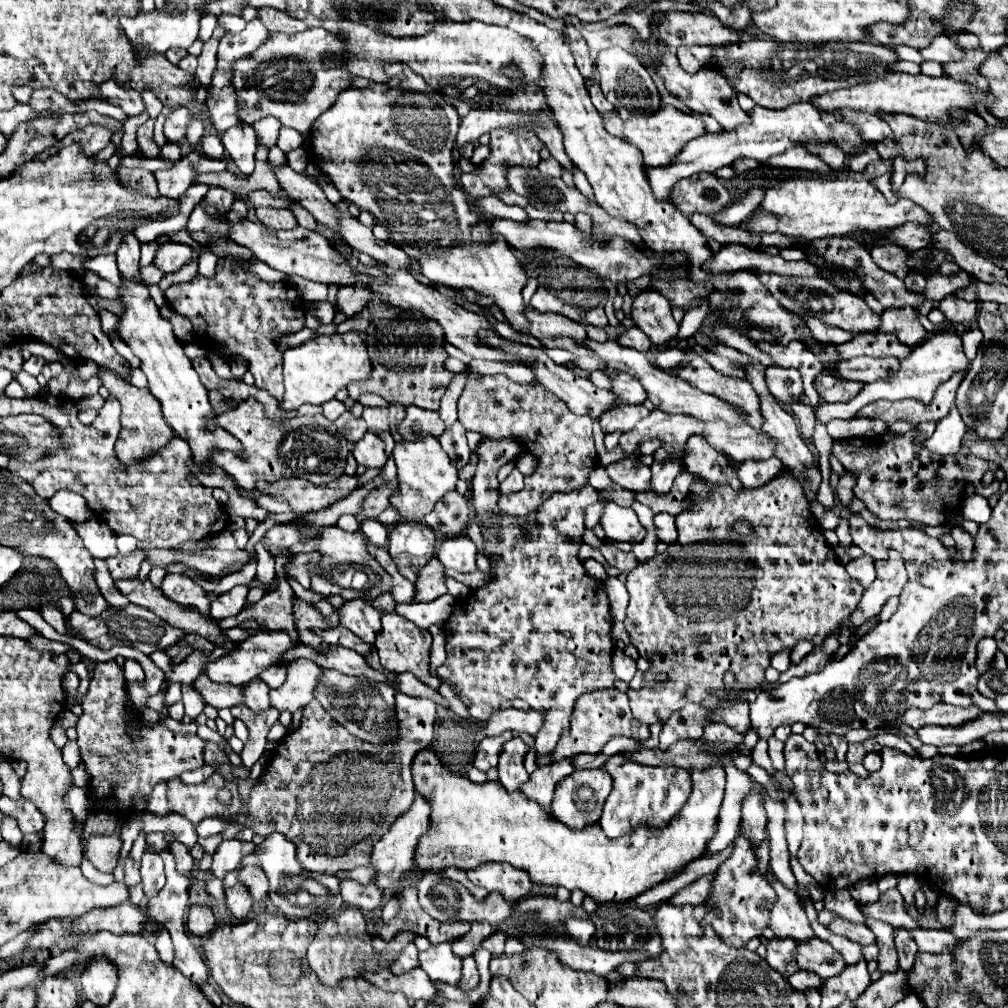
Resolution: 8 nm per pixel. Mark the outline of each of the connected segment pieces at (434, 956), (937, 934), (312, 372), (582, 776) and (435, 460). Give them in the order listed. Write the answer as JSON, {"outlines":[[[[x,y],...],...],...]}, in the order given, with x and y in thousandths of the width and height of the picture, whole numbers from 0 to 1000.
{"outlines":[[[[444,935],[427,938],[425,942],[417,944],[415,950],[417,950],[417,960],[427,968],[427,972],[454,976],[458,952],[448,946],[448,940]]],[[[915,921],[905,923],[903,931],[911,937],[913,944],[923,944],[923,946],[933,946],[937,942],[937,938],[944,940],[952,935],[938,923],[915,923]]],[[[313,333],[310,337],[306,337],[302,343],[296,345],[286,345],[282,349],[282,397],[278,399],[278,405],[282,407],[294,407],[300,401],[321,401],[325,397],[331,395],[331,391],[339,385],[343,385],[347,379],[355,379],[355,377],[363,377],[369,369],[367,363],[367,353],[365,349],[357,343],[353,343],[353,339],[343,339],[343,335],[333,335],[329,337],[329,333]]],[[[597,762],[593,764],[569,764],[565,770],[556,774],[550,782],[548,792],[548,808],[552,813],[565,821],[579,821],[583,817],[591,817],[597,810],[597,800],[601,790],[607,784],[607,772]]],[[[423,433],[409,438],[405,437],[393,438],[389,452],[395,464],[395,488],[387,492],[387,498],[399,508],[403,516],[419,516],[419,512],[423,512],[442,488],[450,486],[454,476],[454,466],[448,462],[435,435]]]]}

